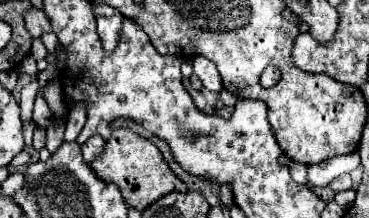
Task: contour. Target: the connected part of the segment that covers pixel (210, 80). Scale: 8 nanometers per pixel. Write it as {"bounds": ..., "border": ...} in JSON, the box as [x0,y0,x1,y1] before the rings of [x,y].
{"bounds":[190,55,222,93],"border":[[[196,55],[190,59],[190,65],[194,69],[194,75],[198,75],[198,79],[202,81],[202,85],[214,93],[218,93],[222,89],[222,81],[220,81],[220,73],[216,69],[216,65],[212,61],[208,61],[202,55]]]}

